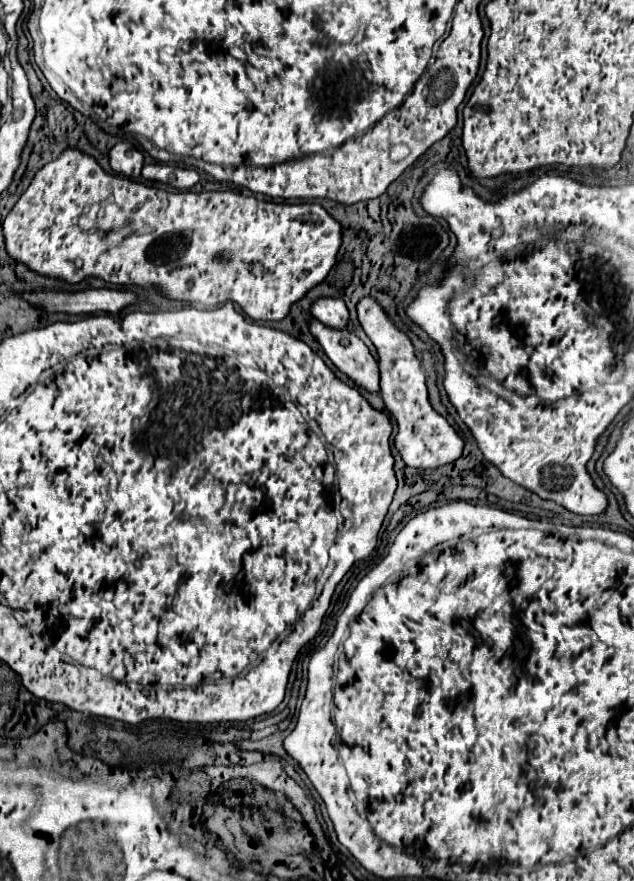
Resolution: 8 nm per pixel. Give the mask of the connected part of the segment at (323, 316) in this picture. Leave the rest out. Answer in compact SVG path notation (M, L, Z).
M319 298L313 304L313 316L331 330L345 330L349 324L349 310L341 298Z

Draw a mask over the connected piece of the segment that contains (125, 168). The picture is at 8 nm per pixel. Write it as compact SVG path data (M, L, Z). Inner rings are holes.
M119 142L109 152L111 168L127 178L139 178L143 168L143 154L131 142Z

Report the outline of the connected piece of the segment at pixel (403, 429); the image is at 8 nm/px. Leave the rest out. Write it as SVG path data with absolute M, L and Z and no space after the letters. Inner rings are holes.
M363 298L357 306L359 322L371 342L379 352L379 368L381 368L381 396L387 406L387 412L397 422L395 448L401 454L403 462L416 469L433 469L447 464L453 464L463 452L463 440L449 426L449 422L439 416L427 398L425 374L415 358L411 340L395 328L389 316L373 298Z

